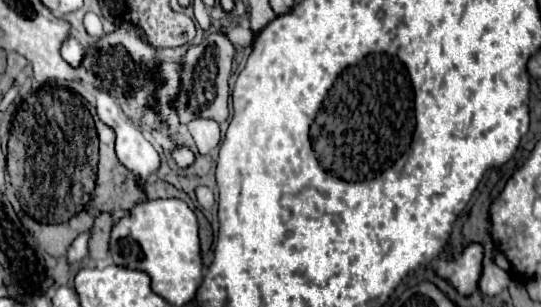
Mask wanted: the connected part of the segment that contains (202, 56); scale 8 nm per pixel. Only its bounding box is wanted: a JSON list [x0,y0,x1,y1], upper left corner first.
[173,32,233,124]

